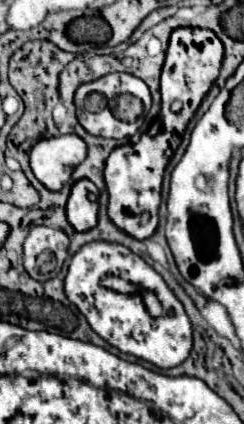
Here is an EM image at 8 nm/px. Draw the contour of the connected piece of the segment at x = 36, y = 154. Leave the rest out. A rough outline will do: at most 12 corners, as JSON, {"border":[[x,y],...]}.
{"border":[[77,134],[39,140],[31,170],[57,192],[87,156]]}

